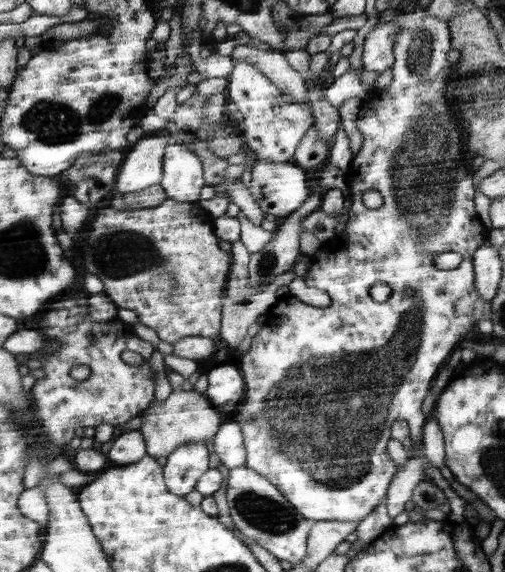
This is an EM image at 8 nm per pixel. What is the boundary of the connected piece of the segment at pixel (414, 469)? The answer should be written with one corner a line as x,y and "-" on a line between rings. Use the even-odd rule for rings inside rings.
417,454
408,457
407,463
395,474
390,484
385,504
389,516
393,519
405,511
405,504
414,497
414,490
427,480
421,460

